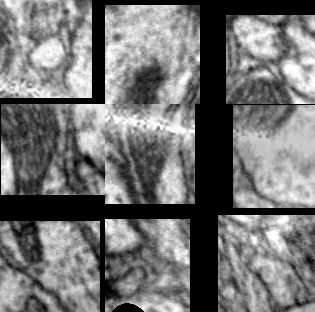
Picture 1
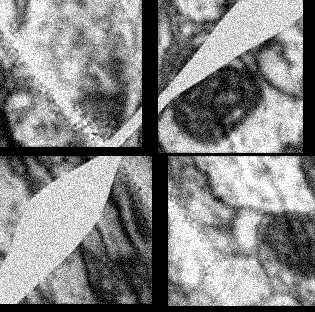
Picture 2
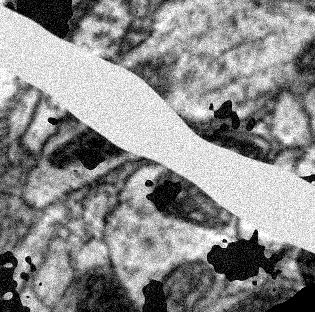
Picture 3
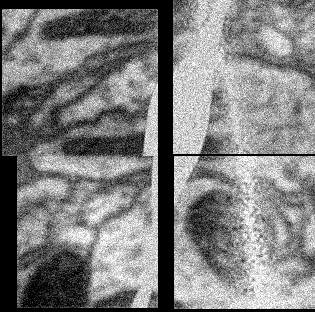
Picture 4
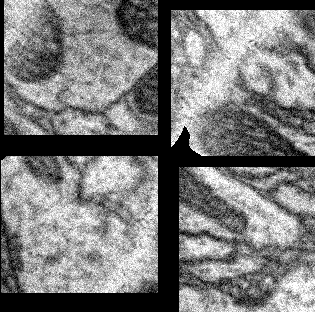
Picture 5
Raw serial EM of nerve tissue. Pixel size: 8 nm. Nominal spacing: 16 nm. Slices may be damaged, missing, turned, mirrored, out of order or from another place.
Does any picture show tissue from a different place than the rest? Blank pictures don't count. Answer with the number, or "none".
none

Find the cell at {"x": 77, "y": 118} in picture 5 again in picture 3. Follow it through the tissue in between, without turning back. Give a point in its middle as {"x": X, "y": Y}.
{"x": 102, "y": 199}

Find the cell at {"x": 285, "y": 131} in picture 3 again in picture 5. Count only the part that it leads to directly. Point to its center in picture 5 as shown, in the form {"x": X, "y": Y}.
{"x": 108, "y": 172}

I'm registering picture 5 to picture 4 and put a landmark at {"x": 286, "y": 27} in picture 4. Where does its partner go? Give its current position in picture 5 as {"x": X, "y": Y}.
{"x": 178, "y": 55}

